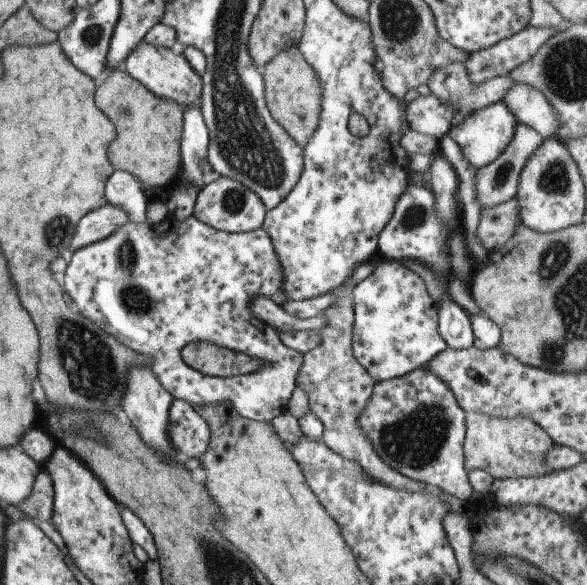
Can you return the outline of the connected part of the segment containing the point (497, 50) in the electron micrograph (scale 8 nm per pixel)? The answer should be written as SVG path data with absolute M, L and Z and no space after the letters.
M562 23L552 27L526 26L521 32L494 45L472 52L465 59L467 74L473 84L483 84L491 79L509 75L521 63L527 62L551 37L561 31Z

